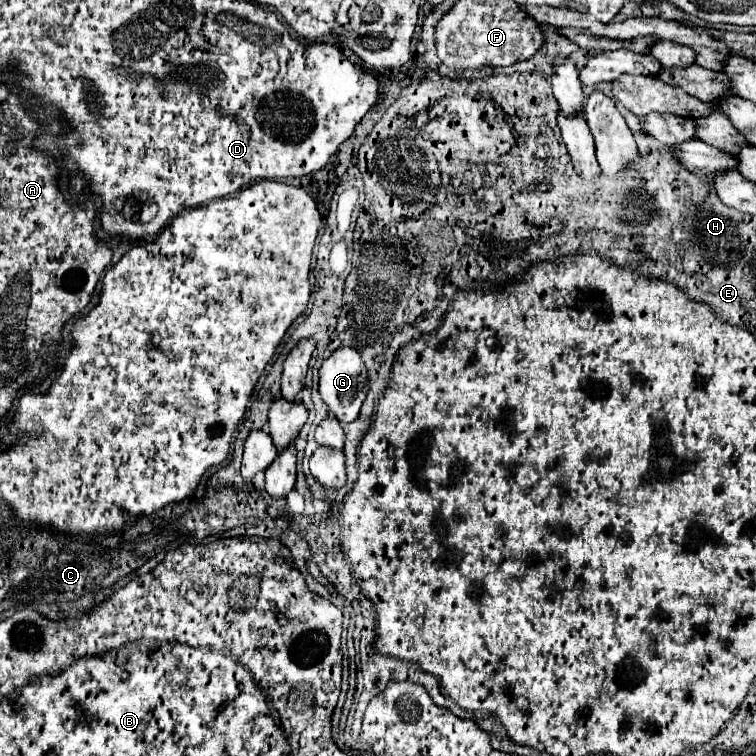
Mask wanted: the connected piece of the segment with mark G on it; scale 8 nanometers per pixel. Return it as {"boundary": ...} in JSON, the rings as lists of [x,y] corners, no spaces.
{"boundary":[[[351,347],[335,349],[319,367],[319,393],[329,407],[329,413],[333,417],[337,417],[343,425],[357,419],[359,409],[361,409],[361,405],[367,397],[367,391],[369,391],[369,385],[365,381],[369,381],[369,375],[363,365],[363,359],[361,359],[359,351],[351,349]]]}

